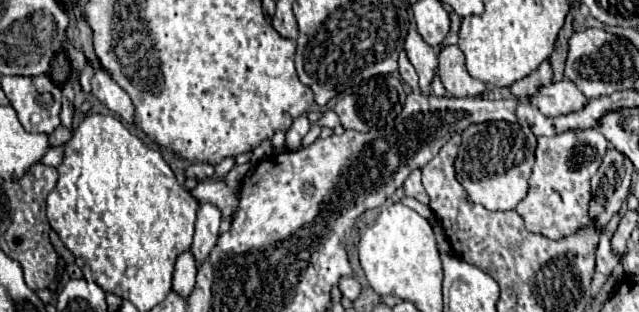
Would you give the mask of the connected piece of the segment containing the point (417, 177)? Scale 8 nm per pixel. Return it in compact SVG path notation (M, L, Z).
M413 170L409 174L409 178L403 182L403 192L405 196L411 196L415 200L419 200L421 204L427 204L429 202L429 196L421 184L421 170Z

